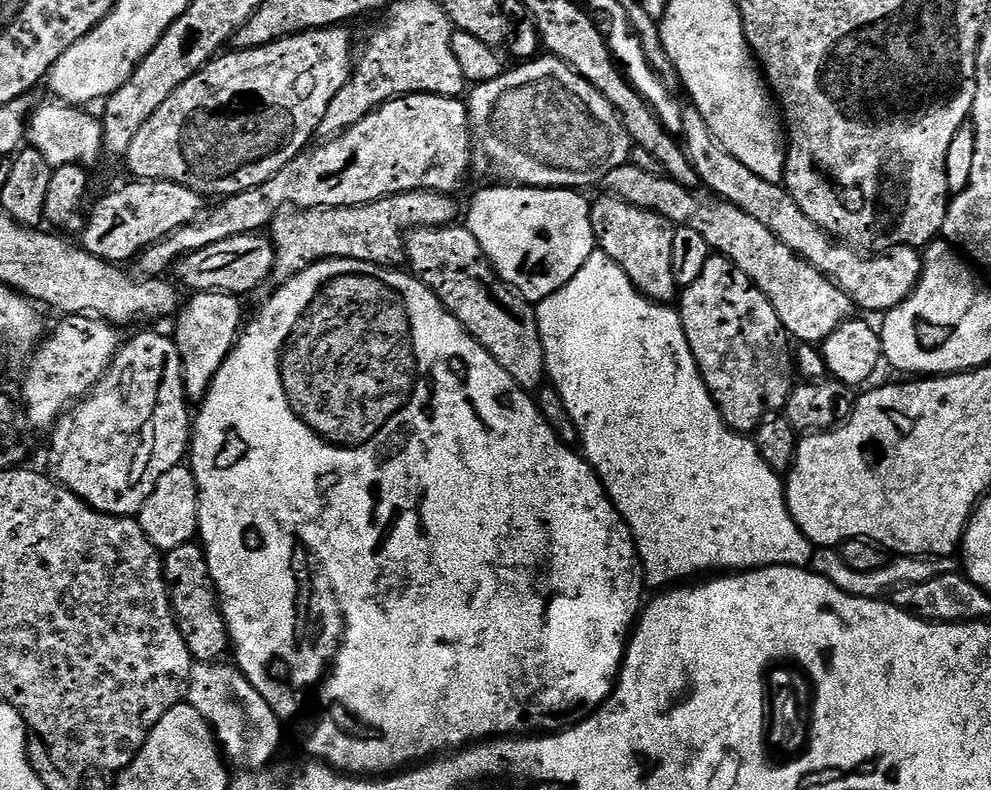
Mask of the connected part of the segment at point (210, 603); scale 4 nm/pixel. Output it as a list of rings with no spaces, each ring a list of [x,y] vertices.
[[[199,543],[183,544],[170,550],[163,557],[164,580],[172,599],[172,611],[176,613],[176,625],[190,650],[193,661],[214,664],[225,659],[232,647],[232,639],[220,608],[220,598],[212,585],[208,559]]]

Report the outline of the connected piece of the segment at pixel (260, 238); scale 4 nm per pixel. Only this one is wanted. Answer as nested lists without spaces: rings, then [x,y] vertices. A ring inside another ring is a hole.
[[[247,232],[234,238],[226,238],[222,242],[214,242],[214,246],[206,246],[202,250],[194,250],[186,254],[182,259],[177,260],[174,265],[175,279],[181,285],[192,288],[193,293],[198,292],[230,292],[233,294],[245,294],[252,292],[265,279],[266,281],[272,275],[272,268],[276,265],[276,249],[272,247],[271,239],[264,234],[253,234]]]

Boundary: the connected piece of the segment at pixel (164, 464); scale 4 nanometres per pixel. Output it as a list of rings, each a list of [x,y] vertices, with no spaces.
[[[144,332],[141,336],[136,336],[132,341],[125,343],[116,356],[112,359],[112,364],[108,368],[108,373],[96,383],[95,388],[82,400],[77,400],[65,411],[64,415],[56,421],[51,429],[52,449],[48,452],[48,460],[52,463],[51,475],[60,483],[63,488],[68,488],[78,498],[86,501],[91,508],[99,512],[105,512],[111,516],[131,516],[135,517],[142,510],[146,498],[154,490],[158,478],[166,474],[166,470],[174,470],[181,467],[183,458],[190,448],[190,412],[188,416],[190,401],[184,394],[184,375],[182,374],[182,362],[176,349],[176,341],[171,335],[159,336],[156,332]]]

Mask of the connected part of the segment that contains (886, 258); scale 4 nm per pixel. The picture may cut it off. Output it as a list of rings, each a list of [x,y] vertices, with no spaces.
[[[688,106],[688,109],[684,112],[684,132],[688,135],[688,144],[686,140],[688,161],[692,164],[692,169],[696,171],[699,183],[701,185],[705,184],[708,187],[705,189],[709,193],[715,194],[719,199],[729,200],[730,203],[741,208],[746,214],[758,218],[758,222],[762,222],[762,226],[769,228],[783,244],[790,246],[790,250],[797,252],[808,264],[813,264],[823,276],[830,277],[843,292],[851,297],[853,303],[859,309],[862,307],[868,312],[887,314],[891,308],[899,308],[903,300],[915,290],[916,283],[924,272],[924,261],[917,249],[893,248],[883,254],[869,255],[872,256],[869,260],[863,260],[859,256],[861,253],[855,247],[844,242],[837,242],[814,222],[810,222],[810,218],[806,218],[806,214],[802,214],[802,210],[793,202],[787,188],[758,178],[758,174],[754,174],[746,166],[742,166],[742,162],[738,162],[738,158],[734,158],[722,145],[717,144],[712,137],[712,131],[708,129],[702,114],[695,106]]]

